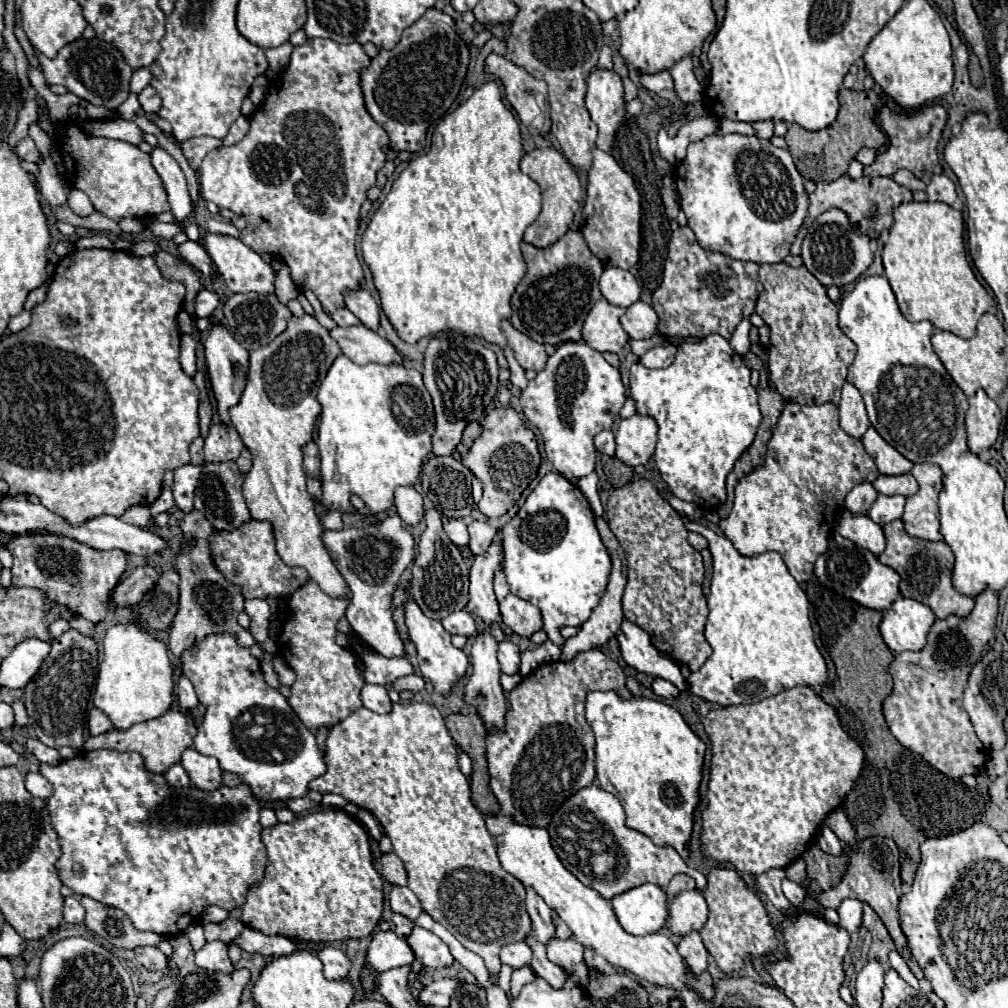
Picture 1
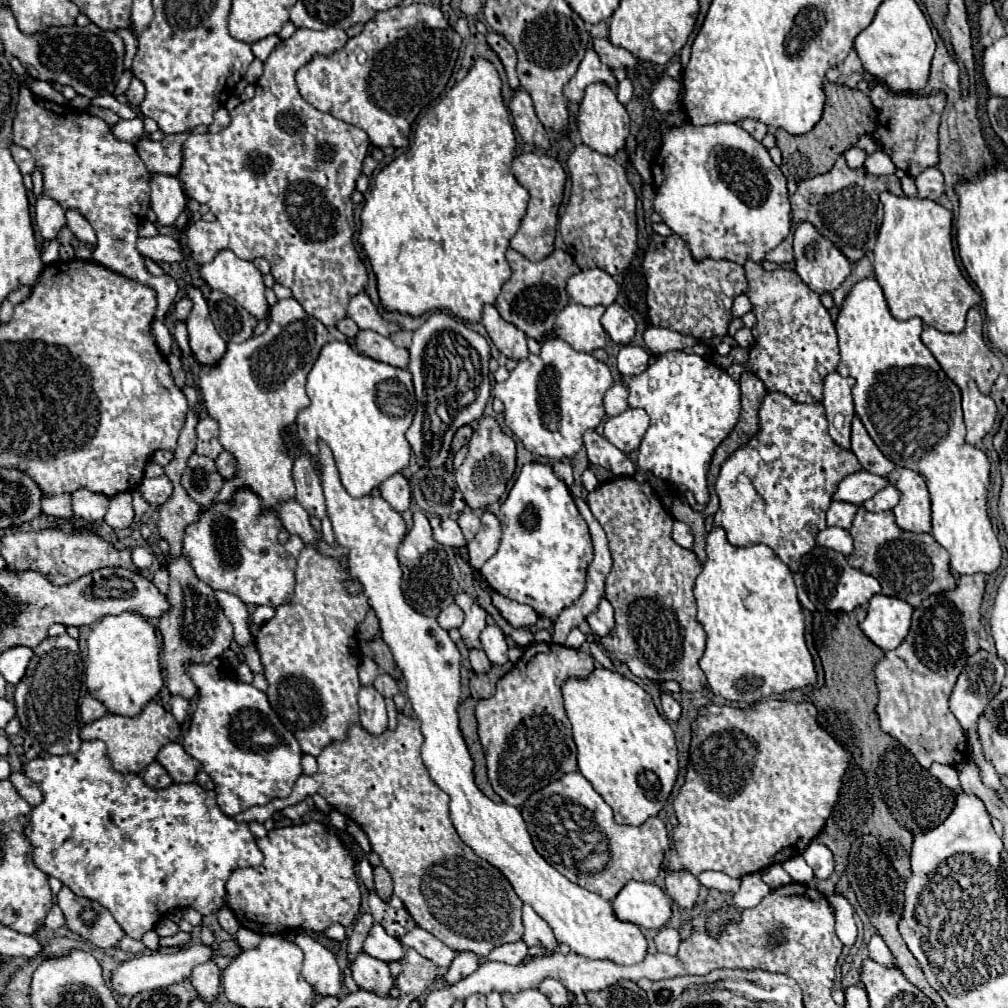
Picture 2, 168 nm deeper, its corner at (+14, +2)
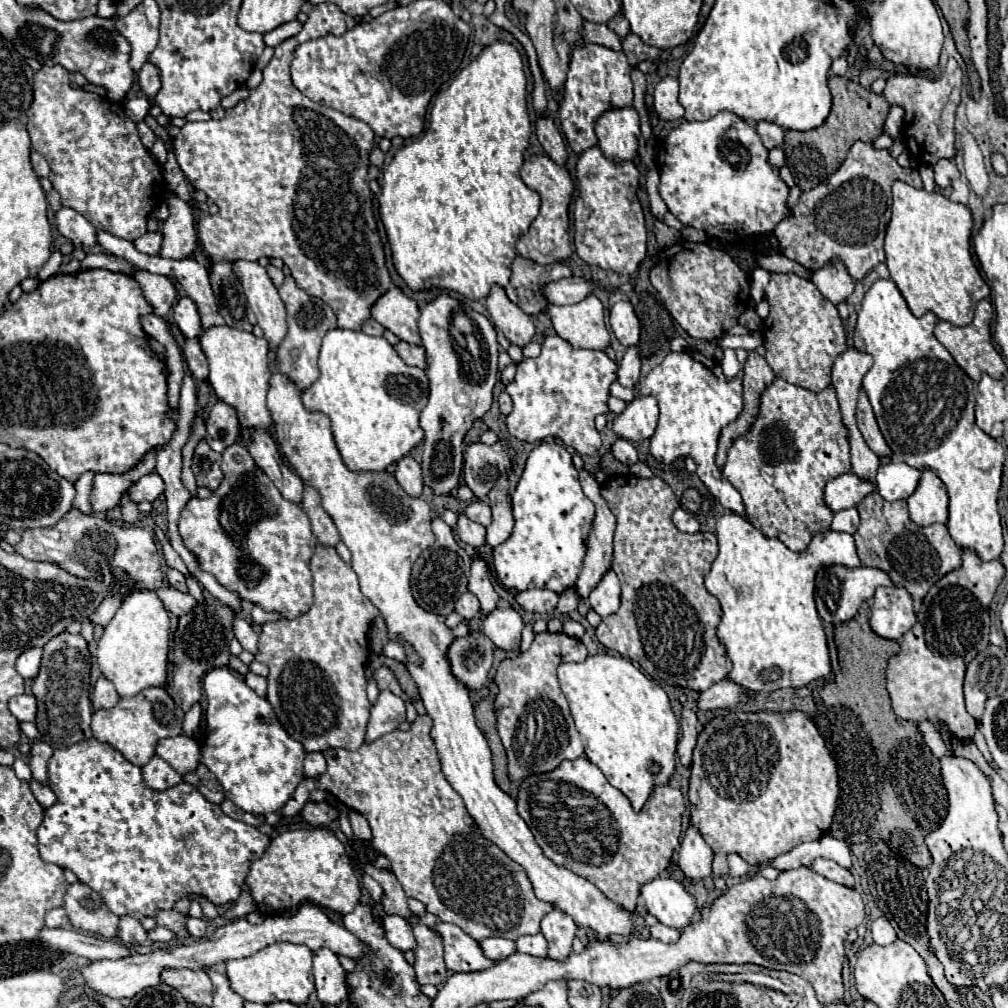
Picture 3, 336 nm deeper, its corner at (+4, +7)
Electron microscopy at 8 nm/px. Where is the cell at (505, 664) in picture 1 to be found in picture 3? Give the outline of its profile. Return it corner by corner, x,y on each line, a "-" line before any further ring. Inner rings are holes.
496,607
492,613
484,617
482,631
492,639
492,643
504,651
520,649
520,633
524,621
522,615
514,607

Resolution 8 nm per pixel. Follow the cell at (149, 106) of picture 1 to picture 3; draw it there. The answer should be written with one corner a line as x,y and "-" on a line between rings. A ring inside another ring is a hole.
144,63
144,67
138,71
138,81
142,91
148,97
154,97
160,89
160,71
152,63

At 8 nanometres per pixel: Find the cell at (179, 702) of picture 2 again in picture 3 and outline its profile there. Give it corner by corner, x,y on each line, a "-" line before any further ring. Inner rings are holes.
196,703
196,705
186,713
186,717
184,717
184,735
192,737
194,731
198,729
198,725
200,725
200,719
202,719
202,709
200,709
200,705

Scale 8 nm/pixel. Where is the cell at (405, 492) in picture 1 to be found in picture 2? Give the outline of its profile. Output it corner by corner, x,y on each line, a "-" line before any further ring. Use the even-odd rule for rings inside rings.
394,474
388,480
384,480
380,484
380,494
392,506
392,510
396,510
396,512
408,510
410,500
412,500
408,480
402,474

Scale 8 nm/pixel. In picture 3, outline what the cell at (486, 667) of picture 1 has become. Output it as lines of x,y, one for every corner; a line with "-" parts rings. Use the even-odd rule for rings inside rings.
480,555
472,557
472,571
470,571
470,577
468,577
468,591
474,593
480,599
484,615
488,615
490,611
496,609
498,593
494,591
494,587
490,583
488,565

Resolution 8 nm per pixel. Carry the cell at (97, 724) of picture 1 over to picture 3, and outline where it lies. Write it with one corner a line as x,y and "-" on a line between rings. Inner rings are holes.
100,677
96,681
96,685
94,685
92,707
94,709
112,709
118,703
118,699
120,699
120,695
114,689
114,685
106,677

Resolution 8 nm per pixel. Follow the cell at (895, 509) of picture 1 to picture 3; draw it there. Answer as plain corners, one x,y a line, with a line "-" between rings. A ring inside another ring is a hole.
886,463
880,465
878,469
878,493
886,499
886,501
898,501
898,499
908,499
920,481
922,471
914,469
906,463

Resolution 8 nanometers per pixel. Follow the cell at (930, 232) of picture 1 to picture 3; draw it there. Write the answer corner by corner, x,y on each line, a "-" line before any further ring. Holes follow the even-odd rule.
896,181
892,185
892,219
886,229
886,267
890,271
892,281
904,295
910,311
916,317
922,317
924,313
932,311
936,317
958,325
966,327
970,325
974,317
976,303
980,299
990,297
990,287
986,281
980,277
980,271
976,269
970,253
970,237
972,237
972,213
968,211
966,205
954,203
948,197
944,197
938,191
924,191
924,189
914,189
904,181

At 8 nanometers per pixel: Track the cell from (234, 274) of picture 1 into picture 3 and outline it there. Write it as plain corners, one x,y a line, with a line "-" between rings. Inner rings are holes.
236,261
234,273
242,281
248,307
254,311
258,327
264,331
264,339
268,341
268,359
272,373
268,389
268,411
272,417
276,443
288,463
294,467
292,471
304,481
304,485
310,485
320,493
324,511
332,517
344,545
352,553
352,569
358,575
360,591
384,615
388,635
392,639
402,637
422,657
422,665
408,665
408,671
420,689
426,713
434,721
432,739
436,743
442,771
448,783
464,799
464,805
482,829
482,835
496,843
510,859
526,869
538,899
552,903
564,913
570,913
576,925
592,927
600,939
606,939
608,935
632,933
632,913
614,905
584,877
578,877
576,873
562,869
548,857
544,857
530,829
516,813
516,801
494,783
490,747
482,731
474,723
474,707
470,703
470,695
466,687
450,673
446,649
454,635
446,627
444,617
426,613
422,607
418,607
410,591
412,563
424,549
434,543
434,533
430,529
430,505
418,497
410,497
398,485
396,477
386,469
374,473
354,473
346,469
332,437
330,419
320,411
308,411
302,405
302,393
294,385
294,381
290,381
290,377
276,369
276,349
286,335
286,307
266,269
252,261

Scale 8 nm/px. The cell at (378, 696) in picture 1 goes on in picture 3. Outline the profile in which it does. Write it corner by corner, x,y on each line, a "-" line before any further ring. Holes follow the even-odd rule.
382,691
376,705
372,707
372,715
366,731
366,743
394,731
404,719
406,719
404,699
390,691

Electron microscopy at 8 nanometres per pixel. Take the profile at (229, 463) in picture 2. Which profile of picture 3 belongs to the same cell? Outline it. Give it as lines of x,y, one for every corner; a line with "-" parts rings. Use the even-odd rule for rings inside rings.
234,443
222,453
220,467
224,473
220,487
214,489
206,499
190,499
180,513
178,533
186,549
194,553
202,571
214,575
222,587
238,593
242,601
250,601
264,611
276,611
282,619
300,617
314,601
310,559
318,541
310,529
310,519
298,503
286,501
278,493
270,477
266,477
266,473
254,465
254,459
242,443

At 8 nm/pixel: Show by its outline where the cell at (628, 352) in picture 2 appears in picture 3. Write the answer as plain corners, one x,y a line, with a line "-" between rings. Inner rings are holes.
628,347
622,361
618,363
618,383
622,387
634,387
634,383
638,381
640,377
640,365
642,365
642,359
638,357
638,347

